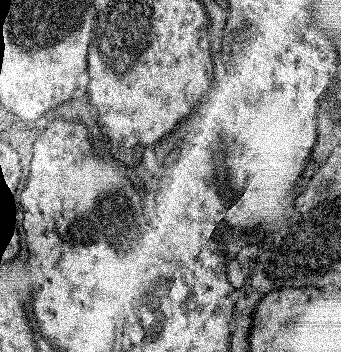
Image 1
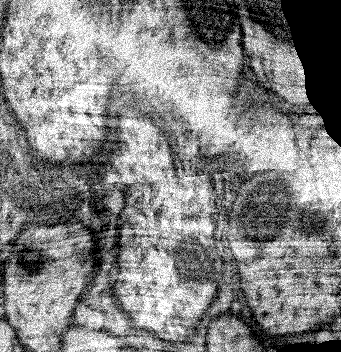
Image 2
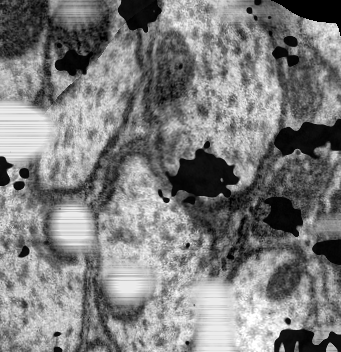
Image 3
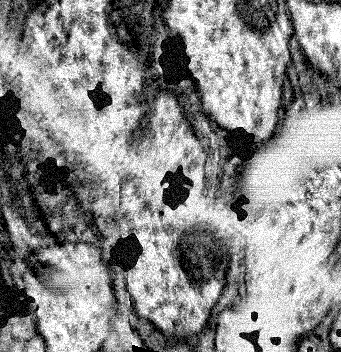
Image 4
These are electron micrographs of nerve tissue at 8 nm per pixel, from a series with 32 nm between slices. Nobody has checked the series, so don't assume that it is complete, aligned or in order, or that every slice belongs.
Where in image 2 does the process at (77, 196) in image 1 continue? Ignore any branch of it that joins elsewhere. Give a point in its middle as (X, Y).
(308, 231)

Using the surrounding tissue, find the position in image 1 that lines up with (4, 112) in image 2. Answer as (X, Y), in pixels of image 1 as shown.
(299, 189)

